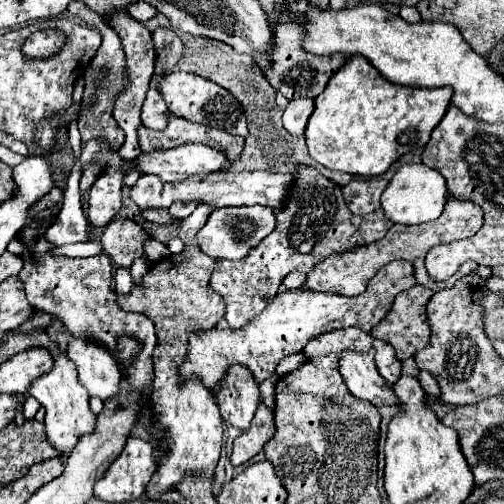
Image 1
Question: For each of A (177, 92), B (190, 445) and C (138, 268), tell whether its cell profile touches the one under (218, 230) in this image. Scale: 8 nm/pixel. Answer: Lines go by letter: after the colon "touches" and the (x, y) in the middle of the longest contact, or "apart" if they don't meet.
A: apart
B: touches (206, 254)
C: apart

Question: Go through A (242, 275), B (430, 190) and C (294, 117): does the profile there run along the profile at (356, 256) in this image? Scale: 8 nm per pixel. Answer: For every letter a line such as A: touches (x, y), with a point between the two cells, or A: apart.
A: touches (350, 249)
B: touches (425, 222)
C: apart

